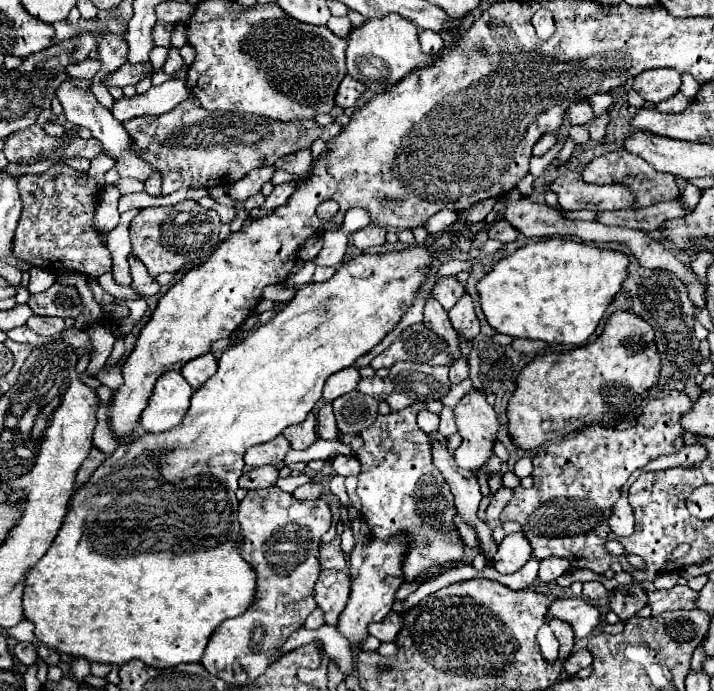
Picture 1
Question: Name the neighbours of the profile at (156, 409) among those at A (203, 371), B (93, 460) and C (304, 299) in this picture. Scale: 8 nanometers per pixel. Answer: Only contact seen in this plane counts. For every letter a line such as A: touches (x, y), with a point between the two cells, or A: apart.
A: touches (186, 381)
B: apart
C: touches (176, 425)

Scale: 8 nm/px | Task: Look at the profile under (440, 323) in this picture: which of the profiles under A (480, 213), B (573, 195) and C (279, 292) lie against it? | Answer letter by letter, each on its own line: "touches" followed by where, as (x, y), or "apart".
A: apart
B: apart
C: apart

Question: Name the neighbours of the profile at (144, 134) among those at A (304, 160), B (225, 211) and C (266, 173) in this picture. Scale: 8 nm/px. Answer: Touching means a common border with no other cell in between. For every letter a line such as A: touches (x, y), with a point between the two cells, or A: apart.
A: touches (291, 154)
B: apart
C: touches (250, 171)

